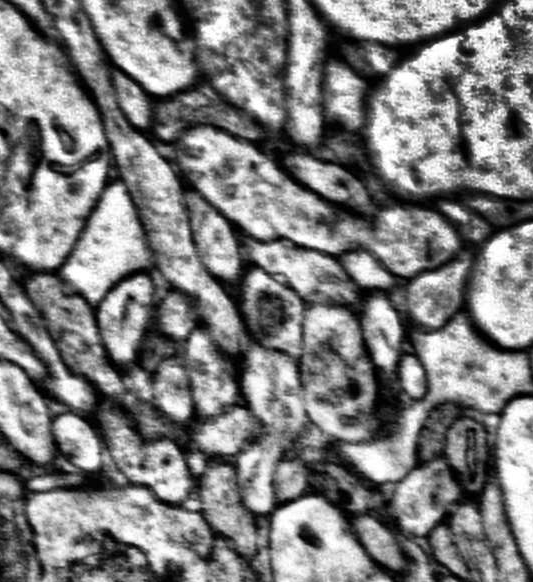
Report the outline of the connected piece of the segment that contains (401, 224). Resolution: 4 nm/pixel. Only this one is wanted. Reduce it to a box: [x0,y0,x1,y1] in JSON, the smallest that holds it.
[364,208,463,281]

